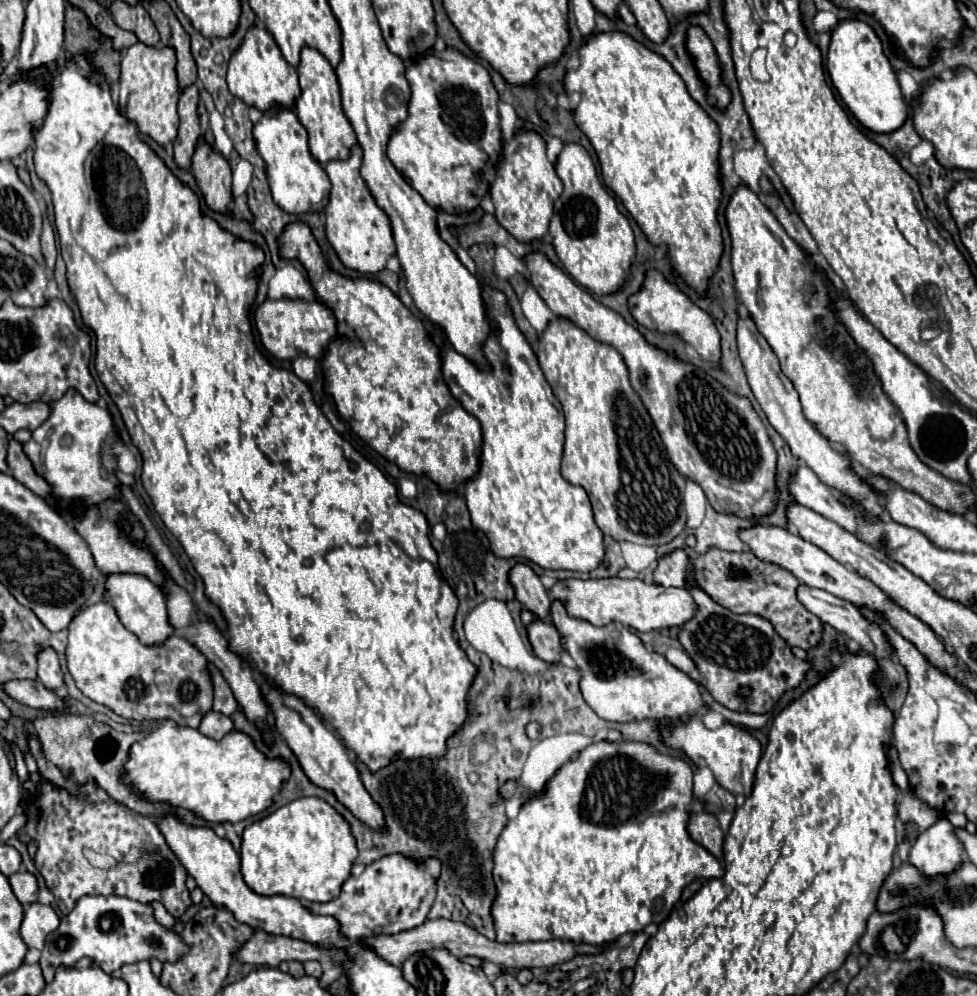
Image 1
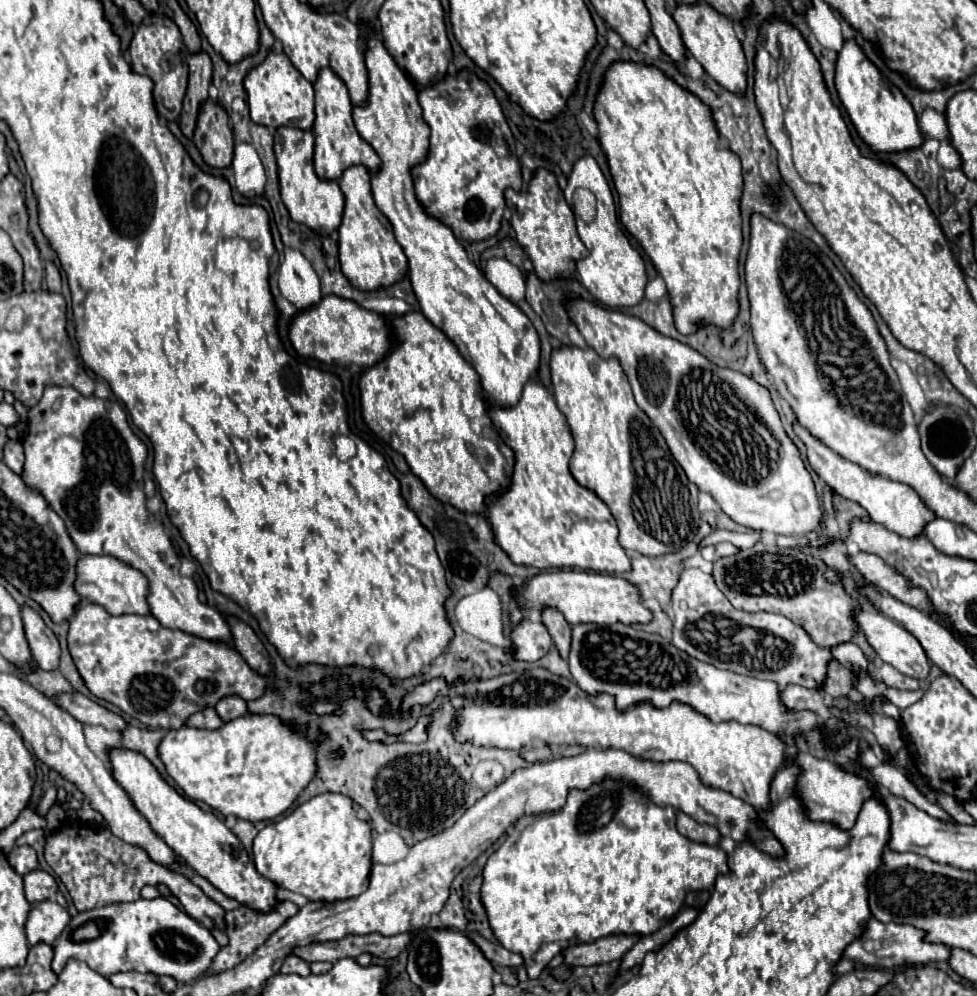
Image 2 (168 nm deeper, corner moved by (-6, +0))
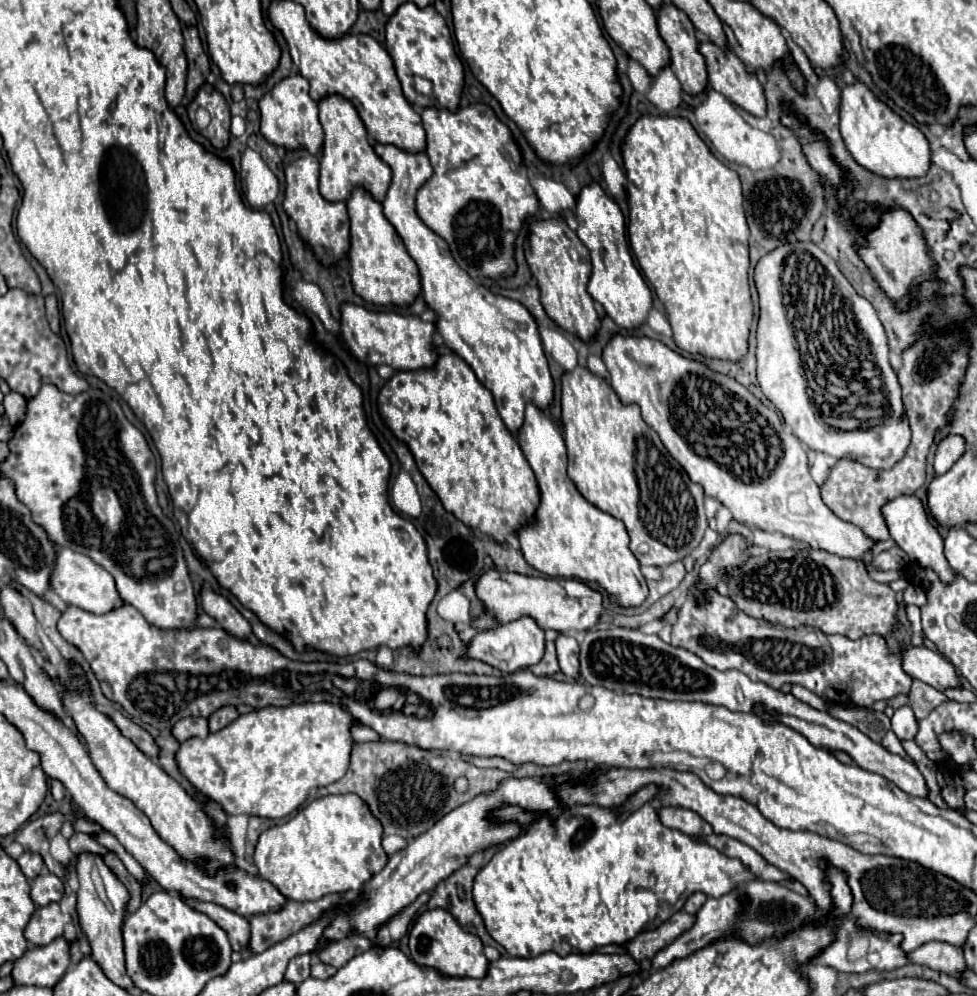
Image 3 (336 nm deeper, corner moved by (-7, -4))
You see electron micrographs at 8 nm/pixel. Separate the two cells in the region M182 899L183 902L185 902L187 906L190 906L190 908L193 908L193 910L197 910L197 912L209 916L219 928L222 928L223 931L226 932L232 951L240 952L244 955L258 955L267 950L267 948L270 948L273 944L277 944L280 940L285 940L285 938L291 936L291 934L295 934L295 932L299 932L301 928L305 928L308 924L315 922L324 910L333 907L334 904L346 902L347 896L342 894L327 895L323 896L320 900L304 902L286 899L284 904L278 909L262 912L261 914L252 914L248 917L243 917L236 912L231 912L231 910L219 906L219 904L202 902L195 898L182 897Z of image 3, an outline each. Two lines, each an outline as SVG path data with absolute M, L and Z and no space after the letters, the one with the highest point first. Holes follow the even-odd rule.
M342 894L323 896L323 898L316 901L301 902L286 899L284 904L278 909L262 912L261 914L252 914L246 917L248 927L250 927L250 940L248 941L249 954L261 954L261 952L264 952L273 944L277 944L280 940L285 940L285 938L291 936L291 934L295 934L295 932L299 932L301 928L305 928L308 924L315 922L324 910L333 907L334 904L346 902L346 899L347 896Z
M182 897L183 902L197 910L206 914L226 932L226 936L231 944L232 951L249 954L248 941L250 940L250 927L246 917L240 916L236 912L231 912L219 904L212 904L211 902L202 902L195 898Z

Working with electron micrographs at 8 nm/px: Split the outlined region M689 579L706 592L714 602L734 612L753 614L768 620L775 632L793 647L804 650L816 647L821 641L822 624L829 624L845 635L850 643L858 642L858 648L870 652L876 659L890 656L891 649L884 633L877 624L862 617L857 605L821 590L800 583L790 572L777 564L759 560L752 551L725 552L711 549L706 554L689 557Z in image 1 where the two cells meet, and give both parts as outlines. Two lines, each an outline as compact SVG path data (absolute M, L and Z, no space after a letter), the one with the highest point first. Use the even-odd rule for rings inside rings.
M717 549L689 557L689 564L688 578L720 606L734 614L753 614L768 620L790 646L806 650L820 643L823 623L798 601L796 588L800 581L777 564L759 560L752 551L725 552Z
M800 583L796 588L796 597L800 604L804 605L804 608L814 614L822 623L829 624L837 630L837 632L845 635L849 639L850 643L858 642L858 648L865 652L870 652L876 659L884 659L890 656L891 649L888 644L884 633L881 632L877 624L869 622L866 618L862 617L857 605L848 602L848 600L843 600L843 598L838 598L821 590L821 588L812 588L812 586L807 586L804 583Z

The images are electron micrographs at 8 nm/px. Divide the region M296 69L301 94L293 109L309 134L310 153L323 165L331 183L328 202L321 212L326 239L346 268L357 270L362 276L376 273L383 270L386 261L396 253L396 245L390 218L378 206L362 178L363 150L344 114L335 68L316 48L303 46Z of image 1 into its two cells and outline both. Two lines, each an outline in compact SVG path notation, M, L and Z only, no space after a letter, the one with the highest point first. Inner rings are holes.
M303 46L296 69L301 94L295 100L293 109L309 134L310 153L321 165L327 164L329 160L346 160L351 146L357 143L357 138L342 108L341 90L335 68L316 48Z
M354 143L346 160L329 160L323 165L330 179L331 190L326 207L322 209L326 239L346 268L357 270L362 276L383 270L386 261L396 253L392 225L386 212L378 206L366 181L362 178L363 150Z

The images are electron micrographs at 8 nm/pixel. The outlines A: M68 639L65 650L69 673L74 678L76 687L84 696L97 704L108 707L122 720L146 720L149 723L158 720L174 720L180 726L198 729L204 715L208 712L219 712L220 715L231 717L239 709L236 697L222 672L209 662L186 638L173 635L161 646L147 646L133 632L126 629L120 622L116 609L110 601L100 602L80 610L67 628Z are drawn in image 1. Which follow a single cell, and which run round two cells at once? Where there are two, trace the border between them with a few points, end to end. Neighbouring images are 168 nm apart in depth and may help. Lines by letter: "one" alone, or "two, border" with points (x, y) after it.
A: two, border (209, 662), (206, 665), (206, 671), (212, 684), (213, 710)

